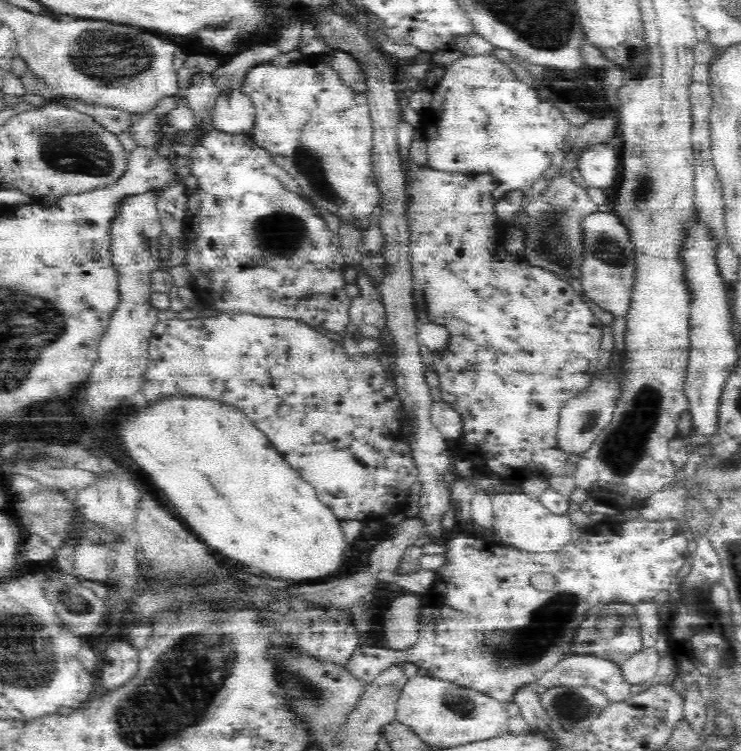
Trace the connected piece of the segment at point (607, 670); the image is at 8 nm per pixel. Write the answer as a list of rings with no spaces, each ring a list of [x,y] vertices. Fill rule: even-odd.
[[[568,656],[537,679],[544,691],[554,686],[590,684],[602,690],[614,702],[630,700],[636,691],[621,677],[616,664],[592,656]]]

